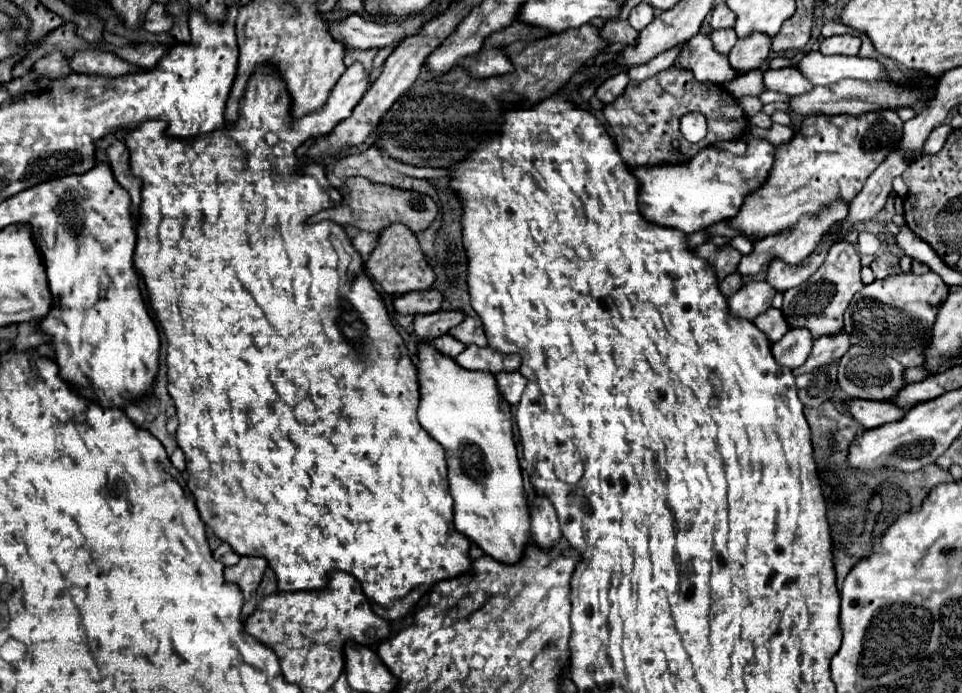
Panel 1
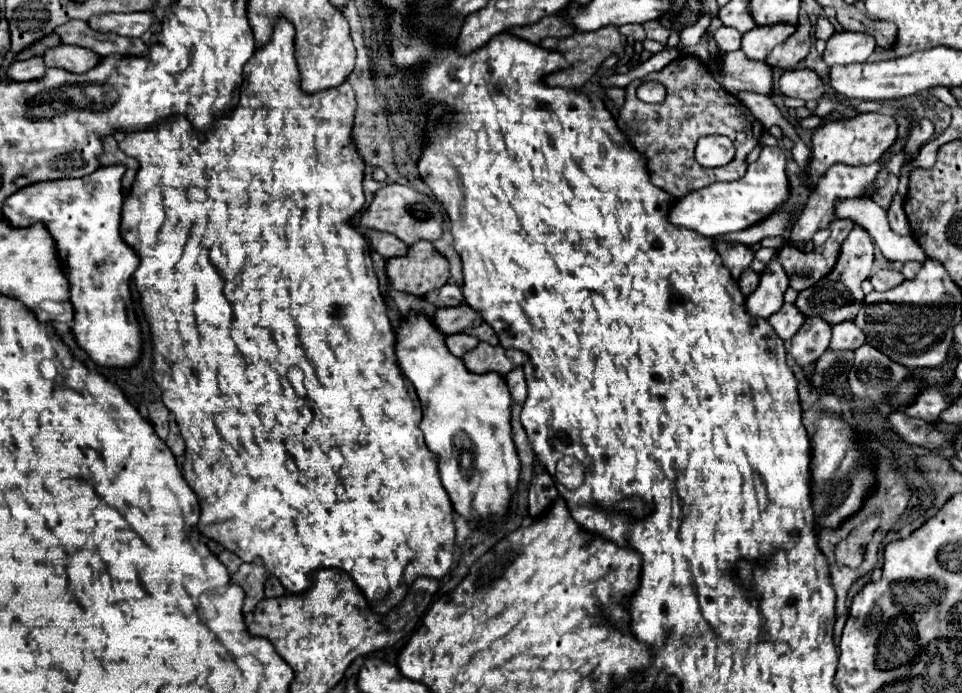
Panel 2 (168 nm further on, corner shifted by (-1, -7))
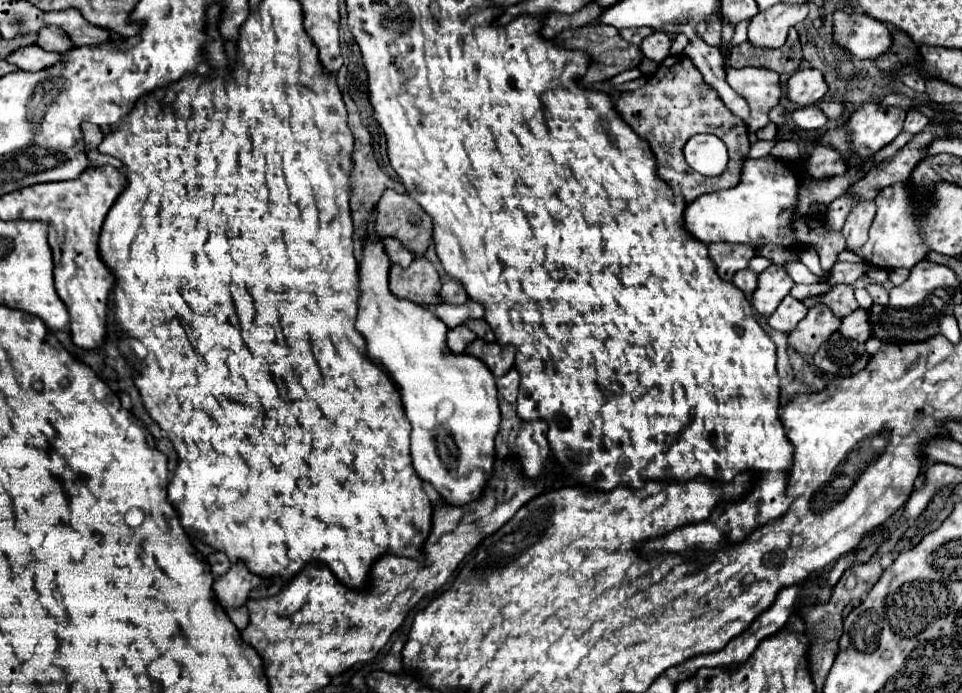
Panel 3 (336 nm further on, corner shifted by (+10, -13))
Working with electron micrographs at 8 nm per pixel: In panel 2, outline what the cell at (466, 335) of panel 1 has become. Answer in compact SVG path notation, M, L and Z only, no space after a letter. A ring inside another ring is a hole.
M482 322L480 326L476 326L476 328L470 328L468 330L468 334L472 334L472 336L478 336L480 340L484 340L484 342L488 342L488 344L492 344L492 346L496 346L498 344L498 336L496 336L496 332L492 330L492 326L488 326L486 322Z

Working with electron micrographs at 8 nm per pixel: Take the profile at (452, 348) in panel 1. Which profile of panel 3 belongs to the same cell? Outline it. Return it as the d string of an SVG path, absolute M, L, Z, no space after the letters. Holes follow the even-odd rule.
M457 326L453 330L447 332L447 346L453 354L463 354L465 348L475 340L475 334L465 328L465 326Z

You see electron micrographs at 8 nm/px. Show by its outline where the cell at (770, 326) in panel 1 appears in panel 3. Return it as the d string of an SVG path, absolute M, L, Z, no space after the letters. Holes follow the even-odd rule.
M785 296L777 306L777 310L767 318L767 322L773 330L781 330L789 334L797 326L797 322L805 318L805 314L807 314L807 308L799 300L795 300L793 296Z

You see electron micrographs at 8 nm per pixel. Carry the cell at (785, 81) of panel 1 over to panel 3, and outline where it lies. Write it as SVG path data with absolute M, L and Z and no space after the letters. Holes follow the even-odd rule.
M815 68L799 70L785 82L785 96L799 108L821 102L825 92L827 84L823 80L823 74Z

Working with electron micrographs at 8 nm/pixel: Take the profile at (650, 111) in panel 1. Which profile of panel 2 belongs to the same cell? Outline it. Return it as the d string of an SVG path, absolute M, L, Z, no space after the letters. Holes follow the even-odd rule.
M682 54L678 56L672 64L668 64L666 68L662 68L660 72L652 72L648 74L644 80L634 80L632 84L626 86L626 102L618 114L618 126L622 130L626 130L632 146L636 150L640 150L646 158L648 158L648 170L650 170L650 178L652 178L652 184L660 186L662 190L670 192L672 196L676 198L682 198L694 190L700 190L708 184L714 184L714 182L732 182L732 180L738 180L746 174L746 156L752 152L752 148L758 144L758 132L762 136L762 124L758 126L758 120L748 112L748 108L744 108L736 96L732 96L730 92L726 92L718 82L716 78L712 76L712 72L708 70L708 64L700 62L696 56L692 54ZM644 80L656 80L660 84L666 86L666 100L660 102L660 104L644 104L636 98L636 88L644 82ZM708 134L722 134L722 136L728 136L734 146L736 146L736 156L730 164L726 164L724 168L702 168L696 160L694 160L694 146L696 142L702 138L702 136L708 136Z

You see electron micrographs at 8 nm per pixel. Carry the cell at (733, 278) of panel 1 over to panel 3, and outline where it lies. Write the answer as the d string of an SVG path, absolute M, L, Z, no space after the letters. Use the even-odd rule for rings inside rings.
M745 268L745 270L741 270L741 272L737 272L737 274L733 276L733 284L735 284L737 288L741 288L745 296L751 296L753 290L755 290L755 286L757 286L757 274L751 272L749 268Z

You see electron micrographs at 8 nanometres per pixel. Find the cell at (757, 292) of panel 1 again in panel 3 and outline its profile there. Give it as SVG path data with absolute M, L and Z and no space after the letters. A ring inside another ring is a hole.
M779 264L775 268L767 268L765 272L759 274L757 290L749 298L751 306L761 316L771 316L791 288L793 288L793 280L787 276L787 272Z

